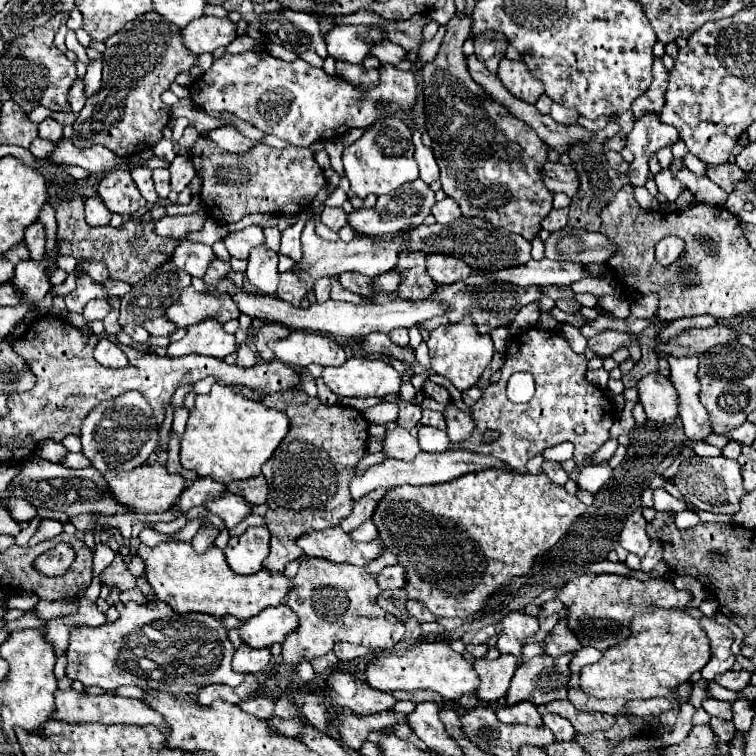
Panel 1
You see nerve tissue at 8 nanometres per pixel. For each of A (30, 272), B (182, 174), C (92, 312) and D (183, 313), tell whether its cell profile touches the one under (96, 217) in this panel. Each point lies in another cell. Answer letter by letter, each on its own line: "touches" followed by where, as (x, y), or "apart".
A: apart
B: apart
C: apart
D: apart

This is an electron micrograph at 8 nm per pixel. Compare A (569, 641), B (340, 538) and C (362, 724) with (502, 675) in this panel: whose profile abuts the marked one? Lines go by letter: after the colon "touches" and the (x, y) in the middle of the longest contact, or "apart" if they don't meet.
A: apart
B: apart
C: apart

